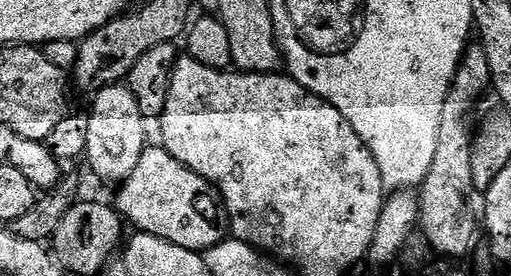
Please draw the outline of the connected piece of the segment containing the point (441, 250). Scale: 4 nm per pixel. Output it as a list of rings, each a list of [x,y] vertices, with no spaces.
[[[472,44],[460,57],[460,66],[452,87],[448,90],[446,104],[442,104],[442,124],[438,124],[438,149],[434,151],[434,161],[430,172],[418,187],[420,196],[419,229],[424,230],[424,238],[432,245],[433,255],[444,260],[460,260],[472,246],[478,234],[478,193],[474,188],[473,173],[470,172],[470,154],[474,133],[471,122],[472,109],[476,98],[480,98],[493,85],[491,66],[484,47]]]

